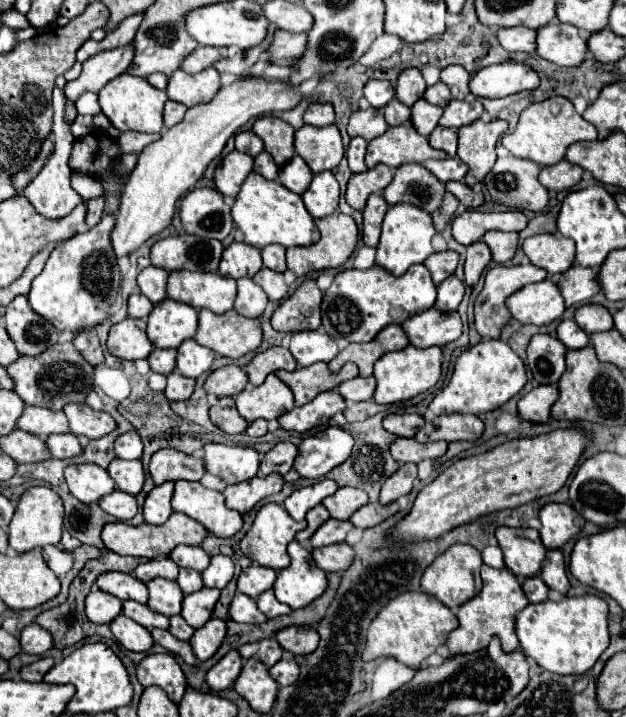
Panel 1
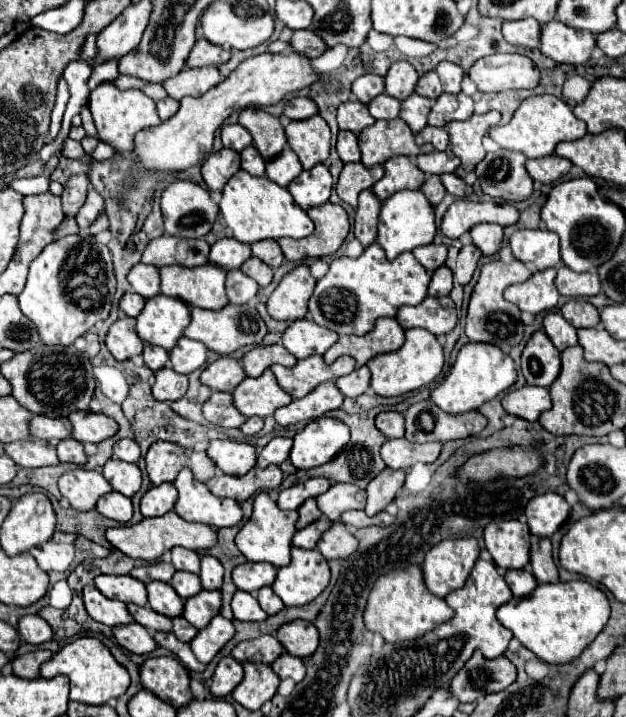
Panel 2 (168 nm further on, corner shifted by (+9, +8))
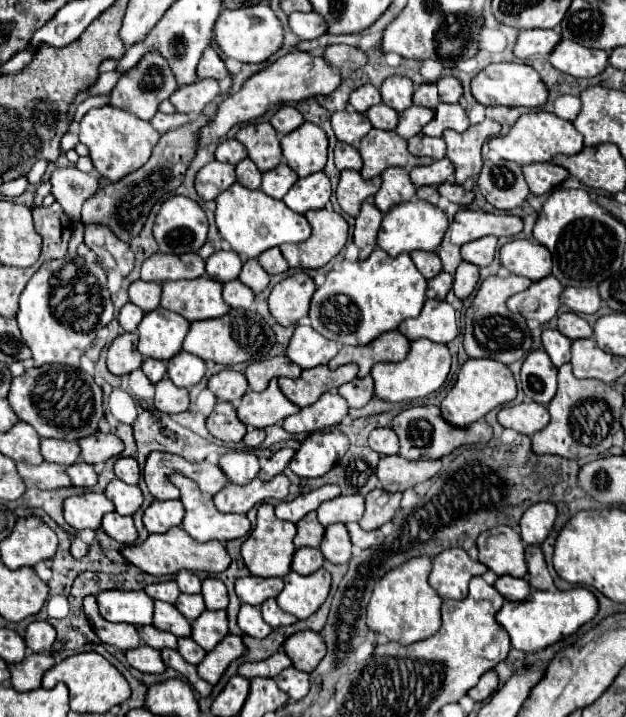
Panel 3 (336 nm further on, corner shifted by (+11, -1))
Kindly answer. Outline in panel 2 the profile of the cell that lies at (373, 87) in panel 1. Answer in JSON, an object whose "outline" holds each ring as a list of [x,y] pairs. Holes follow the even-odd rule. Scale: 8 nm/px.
{"outline":[[[361,75],[359,79],[355,79],[353,83],[353,93],[357,95],[357,99],[361,103],[369,103],[371,99],[375,99],[377,95],[381,95],[385,89],[383,85],[383,77],[379,75]]]}

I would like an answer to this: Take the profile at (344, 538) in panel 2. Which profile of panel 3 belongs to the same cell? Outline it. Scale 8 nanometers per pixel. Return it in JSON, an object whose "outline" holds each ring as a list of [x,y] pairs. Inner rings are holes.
{"outline":[[[333,524],[325,528],[325,536],[321,542],[323,556],[333,564],[345,564],[351,558],[351,540],[345,524]]]}

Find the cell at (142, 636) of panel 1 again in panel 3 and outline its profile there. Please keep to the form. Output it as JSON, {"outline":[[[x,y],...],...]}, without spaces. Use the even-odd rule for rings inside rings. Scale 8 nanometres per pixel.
{"outline":[[[139,646],[133,650],[127,650],[127,662],[139,670],[139,672],[147,672],[147,674],[163,674],[165,672],[165,664],[161,660],[161,654],[149,646]]]}

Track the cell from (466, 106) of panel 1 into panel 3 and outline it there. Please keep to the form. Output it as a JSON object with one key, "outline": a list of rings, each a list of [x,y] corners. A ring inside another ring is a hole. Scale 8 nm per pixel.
{"outline":[[[439,104],[435,108],[435,118],[423,128],[425,136],[441,136],[443,130],[451,128],[455,132],[465,132],[471,126],[465,110],[459,104]]]}

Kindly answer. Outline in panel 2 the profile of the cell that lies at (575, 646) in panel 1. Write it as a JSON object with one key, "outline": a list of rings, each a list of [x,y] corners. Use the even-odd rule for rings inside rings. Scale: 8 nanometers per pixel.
{"outline":[[[579,579],[567,583],[545,583],[527,597],[513,597],[509,603],[501,605],[497,619],[521,641],[523,647],[533,651],[541,661],[551,665],[563,665],[577,659],[591,639],[609,621],[609,601],[605,593]]]}

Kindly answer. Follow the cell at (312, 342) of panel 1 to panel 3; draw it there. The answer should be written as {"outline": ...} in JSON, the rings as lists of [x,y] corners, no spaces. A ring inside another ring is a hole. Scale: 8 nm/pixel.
{"outline":[[[297,326],[287,348],[287,356],[301,368],[327,364],[339,352],[339,344],[321,336],[311,326]]]}

